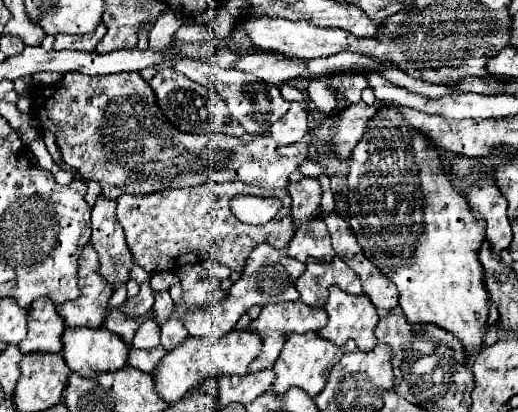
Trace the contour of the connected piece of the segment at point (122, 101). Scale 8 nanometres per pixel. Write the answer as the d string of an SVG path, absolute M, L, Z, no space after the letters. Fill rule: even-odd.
M66 73L56 85L34 87L30 93L32 113L42 131L54 131L58 149L66 165L80 171L86 181L98 181L102 187L102 195L106 199L118 199L120 195L150 195L164 189L180 189L194 187L208 181L242 181L250 185L258 185L264 189L284 189L288 185L288 177L308 161L308 145L314 141L322 141L322 155L336 157L340 161L350 161L352 147L364 137L368 123L374 115L386 107L386 103L376 101L374 105L366 105L364 101L352 103L350 107L328 113L324 121L320 121L312 131L306 133L304 141L292 145L276 145L270 135L260 135L252 143L238 143L234 137L224 133L212 135L194 135L184 133L164 117L156 103L156 95L148 81L140 77L140 73L116 73L116 75L82 75L82 73Z

